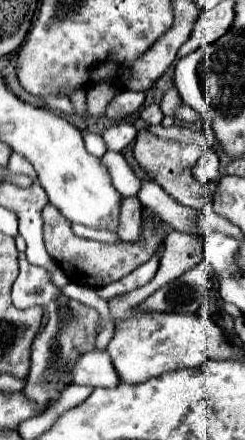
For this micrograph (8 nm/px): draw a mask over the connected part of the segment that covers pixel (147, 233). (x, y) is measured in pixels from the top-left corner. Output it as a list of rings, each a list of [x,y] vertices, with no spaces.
[[[50,203],[42,209],[42,217],[44,217],[44,243],[46,243],[46,251],[50,253],[50,257],[54,261],[58,261],[60,269],[68,275],[70,281],[74,281],[78,285],[88,285],[92,289],[114,283],[114,281],[122,279],[124,275],[128,275],[130,271],[134,271],[138,265],[146,263],[158,251],[158,247],[162,245],[166,236],[164,223],[150,209],[142,209],[142,219],[158,222],[158,226],[156,228],[148,227],[142,223],[142,239],[136,243],[126,243],[126,241],[100,243],[100,241],[82,239],[72,233],[70,221],[66,221],[60,215],[60,211],[56,211],[56,207],[52,207]]]

